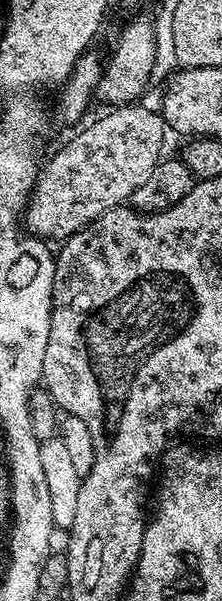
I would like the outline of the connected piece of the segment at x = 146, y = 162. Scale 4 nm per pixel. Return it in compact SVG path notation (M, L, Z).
M124 105L104 110L100 119L95 119L84 131L79 131L51 160L42 164L39 180L31 191L31 198L25 210L25 226L32 235L44 241L59 239L65 241L87 227L101 213L114 207L124 206L137 188L148 178L149 173L161 162L163 151L163 131L165 124L158 110L150 111L140 105Z

